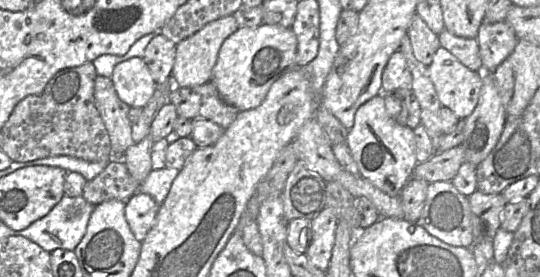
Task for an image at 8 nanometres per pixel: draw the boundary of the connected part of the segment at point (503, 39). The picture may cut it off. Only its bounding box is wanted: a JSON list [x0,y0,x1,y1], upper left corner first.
[477,21,518,72]

